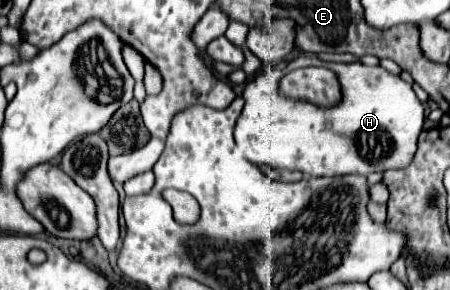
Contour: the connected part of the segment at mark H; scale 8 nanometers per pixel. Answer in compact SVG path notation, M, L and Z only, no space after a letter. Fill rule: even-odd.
M300 55L292 59L284 69L268 69L256 75L244 89L244 109L234 129L234 139L244 157L256 165L270 165L274 169L290 169L302 171L310 177L336 177L336 175L370 175L376 171L388 169L404 169L410 165L416 153L416 141L422 133L424 125L424 107L418 101L410 83L406 83L400 75L392 75L386 69L366 67L362 63L326 63L312 55ZM300 67L326 67L336 73L338 83L342 83L342 105L334 109L322 109L318 105L310 105L306 101L294 101L282 97L278 93L278 81Z

